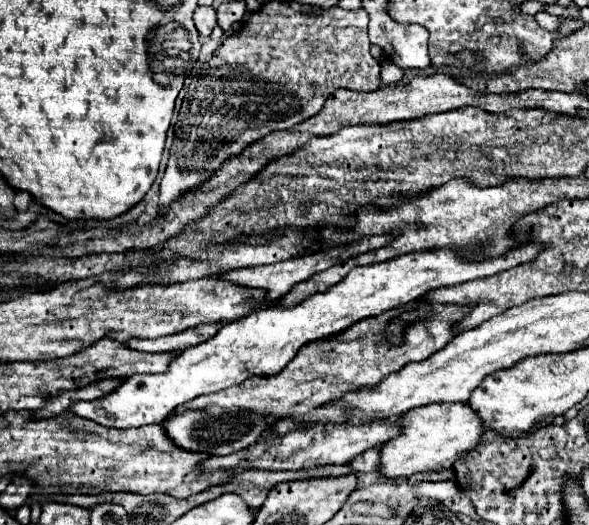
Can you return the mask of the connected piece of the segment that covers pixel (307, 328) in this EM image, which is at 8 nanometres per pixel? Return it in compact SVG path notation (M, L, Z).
M524 244L504 252L502 256L492 256L484 260L464 260L454 248L438 248L396 256L380 264L356 266L340 282L330 286L330 290L312 294L310 298L294 306L272 306L270 310L258 310L242 318L242 322L230 322L208 342L184 350L178 358L174 358L174 362L170 362L166 372L134 374L126 378L126 382L118 386L112 394L90 402L74 402L70 406L70 412L106 428L126 430L148 424L162 424L178 406L186 404L196 396L230 388L250 376L278 374L302 346L314 340L332 338L348 330L354 322L382 314L400 304L414 302L430 290L492 276L514 266L532 262L544 248L546 246L542 244Z

